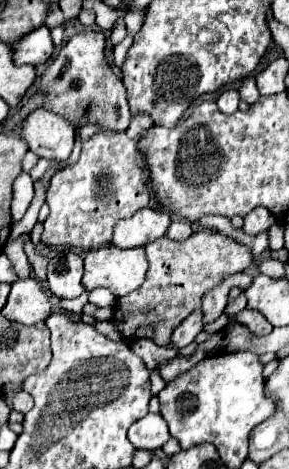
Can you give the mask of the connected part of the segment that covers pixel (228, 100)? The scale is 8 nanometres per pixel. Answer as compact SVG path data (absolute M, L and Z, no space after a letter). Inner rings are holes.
M225 89L217 99L217 107L221 109L221 113L235 113L239 107L239 93L235 89Z

